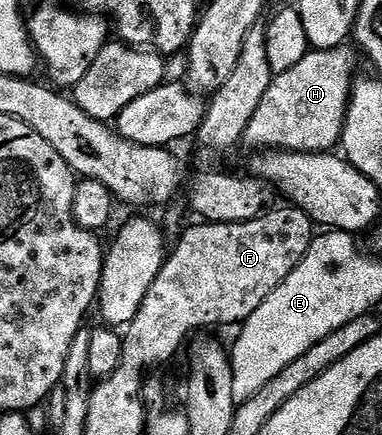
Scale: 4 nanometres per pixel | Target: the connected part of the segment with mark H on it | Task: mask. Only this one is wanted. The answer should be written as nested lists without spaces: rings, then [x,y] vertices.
[[[351,46],[341,48],[316,48],[301,58],[301,62],[290,65],[289,70],[272,79],[265,98],[257,106],[253,118],[243,134],[243,140],[252,144],[255,150],[282,150],[284,152],[326,152],[343,139],[343,119],[347,116],[347,103],[351,101],[351,85],[356,79],[355,52]]]

